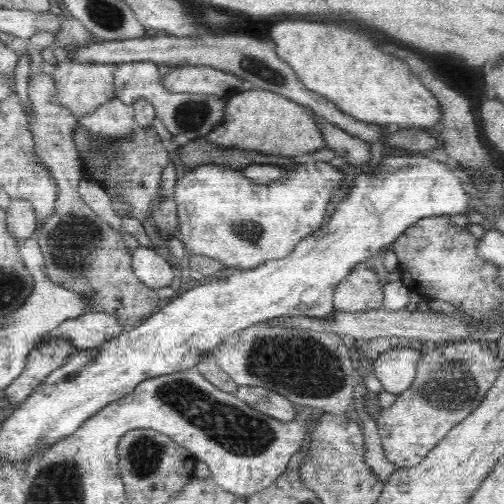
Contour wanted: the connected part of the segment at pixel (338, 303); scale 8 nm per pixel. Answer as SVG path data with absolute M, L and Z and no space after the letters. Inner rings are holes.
M371 263L357 264L335 288L335 307L340 312L368 312L369 309L380 309L383 286L379 280Z

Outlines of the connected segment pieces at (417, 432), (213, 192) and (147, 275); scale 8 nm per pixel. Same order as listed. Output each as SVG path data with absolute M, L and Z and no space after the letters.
M479 338L468 341L449 342L432 347L426 356L421 356L412 384L399 395L393 404L382 408L375 419L383 444L385 457L398 468L412 468L428 456L432 450L456 426L460 424L473 410L480 406L489 388L495 383L499 372L496 369L495 349L493 346L480 344Z
M295 160L296 163L270 186L258 186L243 175L242 168L226 168L221 164L204 164L192 170L186 170L183 176L176 178L173 199L177 206L177 219L180 221L179 239L193 255L217 258L224 263L228 271L251 269L262 263L288 256L300 240L310 236L324 224L326 208L338 192L344 173L336 162L314 160Z
M140 246L134 249L131 265L136 276L150 288L176 286L177 281L174 281L176 274L174 274L172 263L150 247Z

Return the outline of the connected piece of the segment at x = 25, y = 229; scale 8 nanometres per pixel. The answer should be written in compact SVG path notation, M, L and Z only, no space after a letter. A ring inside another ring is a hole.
M23 198L11 200L6 213L6 226L18 242L34 236L38 224L32 204Z

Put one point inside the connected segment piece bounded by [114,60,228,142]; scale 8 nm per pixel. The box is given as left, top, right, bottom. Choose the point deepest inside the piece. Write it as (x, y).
(188, 117)

